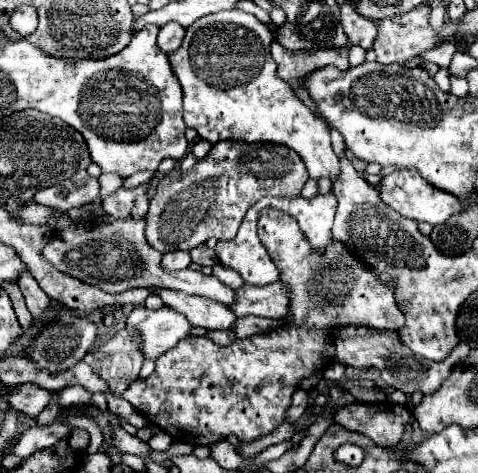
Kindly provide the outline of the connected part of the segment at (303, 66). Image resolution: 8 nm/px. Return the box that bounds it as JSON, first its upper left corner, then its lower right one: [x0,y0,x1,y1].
[271,44,349,84]

